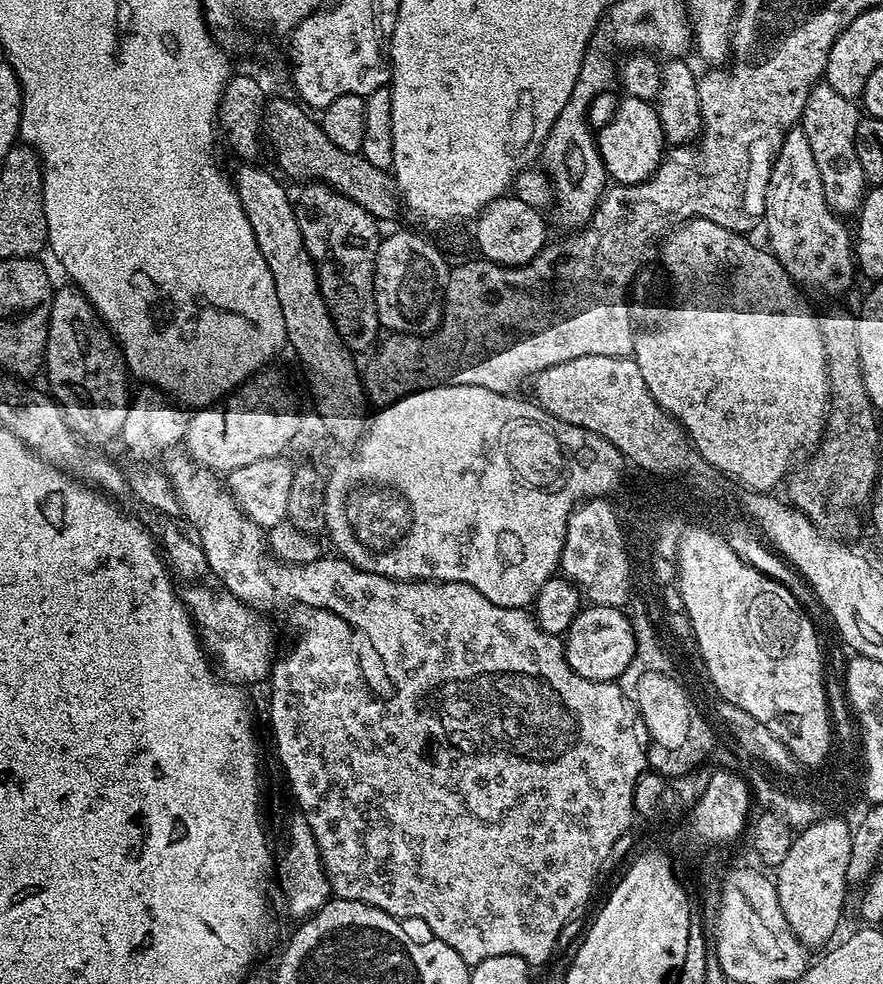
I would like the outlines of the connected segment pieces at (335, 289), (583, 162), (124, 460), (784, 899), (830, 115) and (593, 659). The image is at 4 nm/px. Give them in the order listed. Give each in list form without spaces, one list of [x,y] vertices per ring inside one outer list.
[[[308,182],[301,188],[304,189],[300,200],[298,196],[294,207],[302,242],[306,242],[306,250],[316,267],[320,293],[338,334],[349,352],[359,354],[368,347],[371,349],[377,343],[376,335],[382,332],[374,302],[374,266],[382,232],[376,229],[376,217],[341,192],[319,182]]]
[[[589,47],[588,53],[584,55],[584,61],[578,70],[578,78],[574,82],[574,90],[566,106],[562,106],[562,114],[558,114],[538,157],[539,163],[544,163],[542,168],[552,186],[555,203],[557,205],[560,203],[565,218],[573,220],[576,226],[583,225],[591,219],[592,212],[610,180],[608,173],[604,171],[600,150],[596,146],[594,128],[588,125],[588,107],[591,106],[595,96],[610,91],[612,84],[614,88],[618,80],[618,68],[614,60],[612,64],[611,58],[596,47]]]
[[[146,391],[148,392],[127,406],[123,430],[112,441],[102,445],[102,451],[123,471],[133,497],[136,496],[144,505],[160,511],[165,517],[176,518],[181,515],[180,503],[160,465],[162,458],[160,436],[168,416],[160,406],[161,397],[153,391]]]
[[[828,814],[808,827],[801,827],[795,833],[790,854],[786,854],[780,867],[775,869],[774,883],[782,914],[786,914],[790,930],[794,930],[809,950],[823,949],[840,924],[844,895],[850,891],[846,866],[850,866],[852,831],[850,824],[839,820],[836,814]]]
[[[817,82],[806,98],[802,117],[802,127],[810,142],[810,150],[814,150],[814,162],[818,162],[826,202],[837,214],[859,213],[866,191],[862,162],[858,162],[856,149],[856,127],[860,125],[862,116],[858,108],[856,113],[855,107],[857,105],[853,101],[838,94],[838,90],[834,90],[827,82]]]
[[[601,604],[581,607],[564,640],[564,654],[569,666],[582,674],[582,678],[591,680],[619,681],[635,653],[636,635],[629,613],[623,607],[611,608]]]

